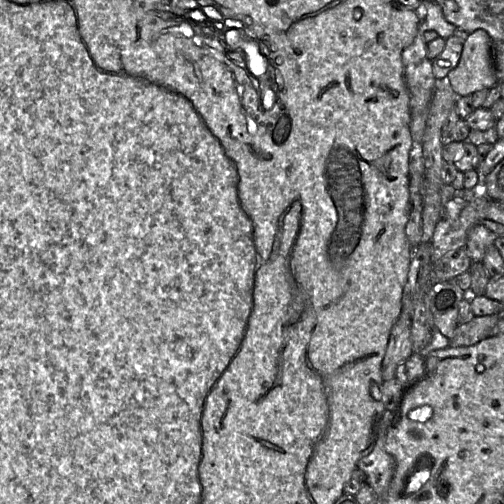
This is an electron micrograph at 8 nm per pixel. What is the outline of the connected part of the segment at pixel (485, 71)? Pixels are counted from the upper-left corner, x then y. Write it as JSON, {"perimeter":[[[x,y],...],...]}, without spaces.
{"perimeter":[[[482,29],[469,33],[464,40],[460,60],[447,75],[447,82],[458,97],[497,85],[492,42]]]}

